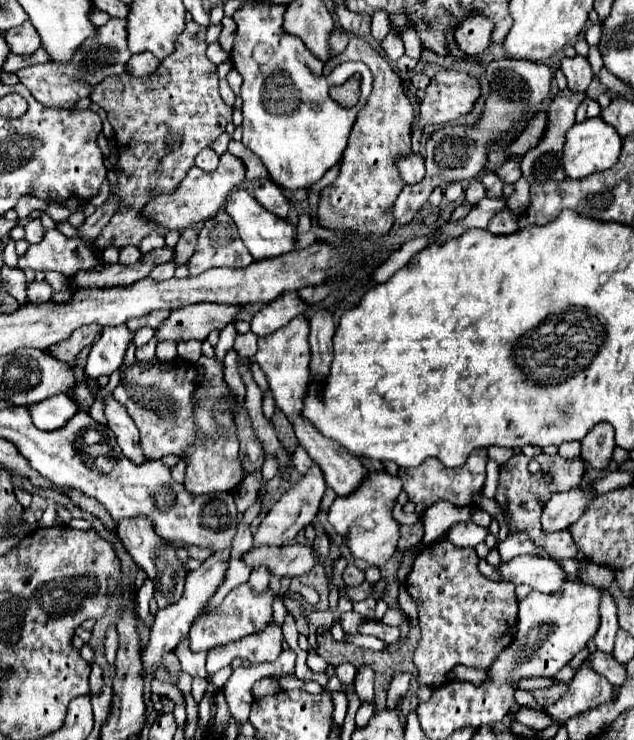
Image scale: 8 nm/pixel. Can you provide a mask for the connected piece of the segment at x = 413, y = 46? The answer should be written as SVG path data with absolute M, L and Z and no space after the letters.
M408 29L402 33L402 41L406 47L406 55L412 59L420 59L420 39L414 29Z

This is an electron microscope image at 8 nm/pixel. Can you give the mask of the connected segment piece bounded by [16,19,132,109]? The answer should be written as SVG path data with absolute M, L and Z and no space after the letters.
M110 19L106 25L100 27L98 35L90 41L86 41L72 57L68 65L56 65L56 63L42 63L20 69L16 75L20 77L20 83L24 83L36 101L40 101L46 107L56 109L70 109L74 103L82 97L88 97L96 83L100 83L106 77L120 75L130 59L128 43L126 43L126 19Z

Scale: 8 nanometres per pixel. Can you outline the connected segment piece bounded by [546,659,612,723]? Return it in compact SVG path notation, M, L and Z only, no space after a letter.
M586 659L580 669L576 671L574 679L568 685L568 693L554 705L546 707L546 713L554 717L556 723L564 723L566 719L596 707L600 703L610 703L612 699L612 685L602 679Z

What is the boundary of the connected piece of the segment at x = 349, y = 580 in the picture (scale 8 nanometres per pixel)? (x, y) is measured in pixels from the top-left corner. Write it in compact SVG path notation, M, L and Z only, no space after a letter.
M348 565L344 571L344 583L346 585L362 585L364 583L364 571L356 565Z

